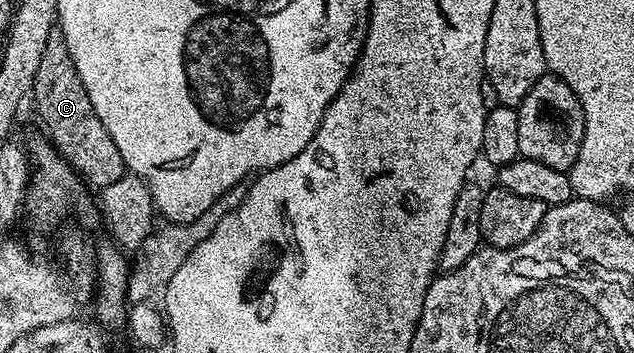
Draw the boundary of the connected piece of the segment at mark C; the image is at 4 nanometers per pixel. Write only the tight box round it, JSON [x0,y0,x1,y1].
[34,30,124,188]

